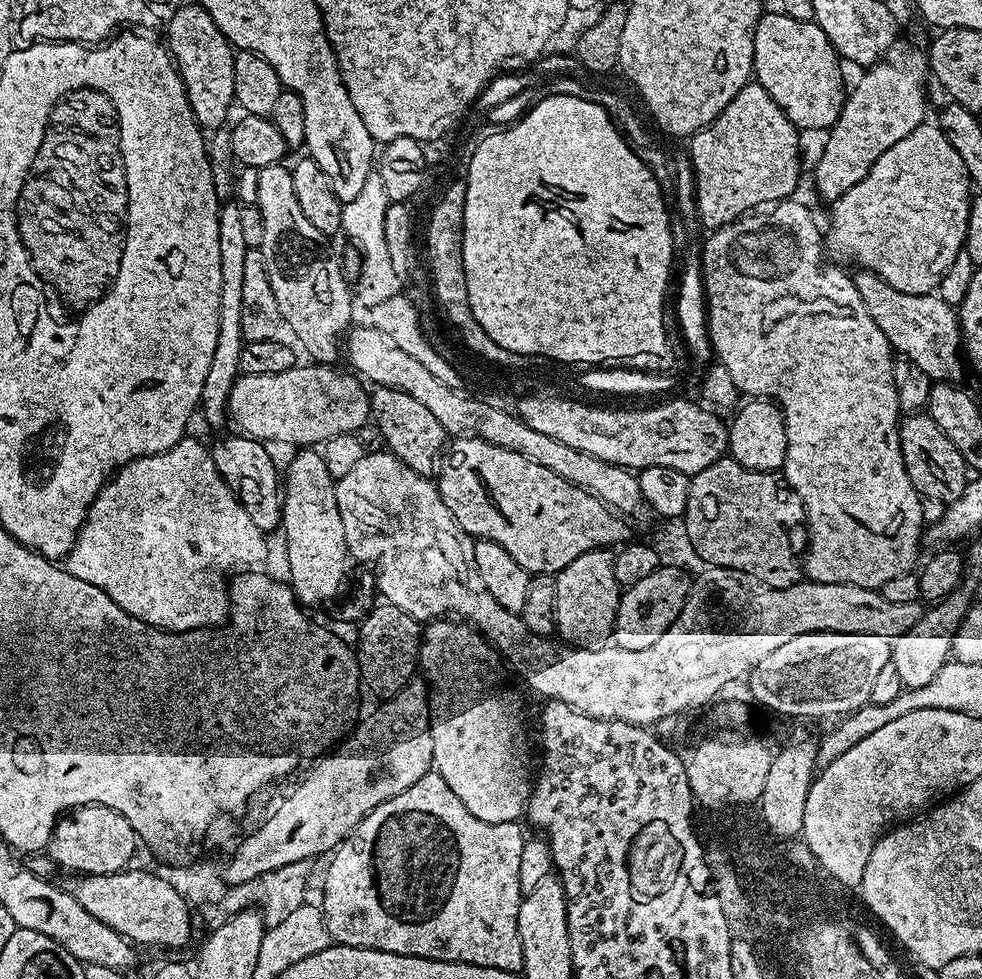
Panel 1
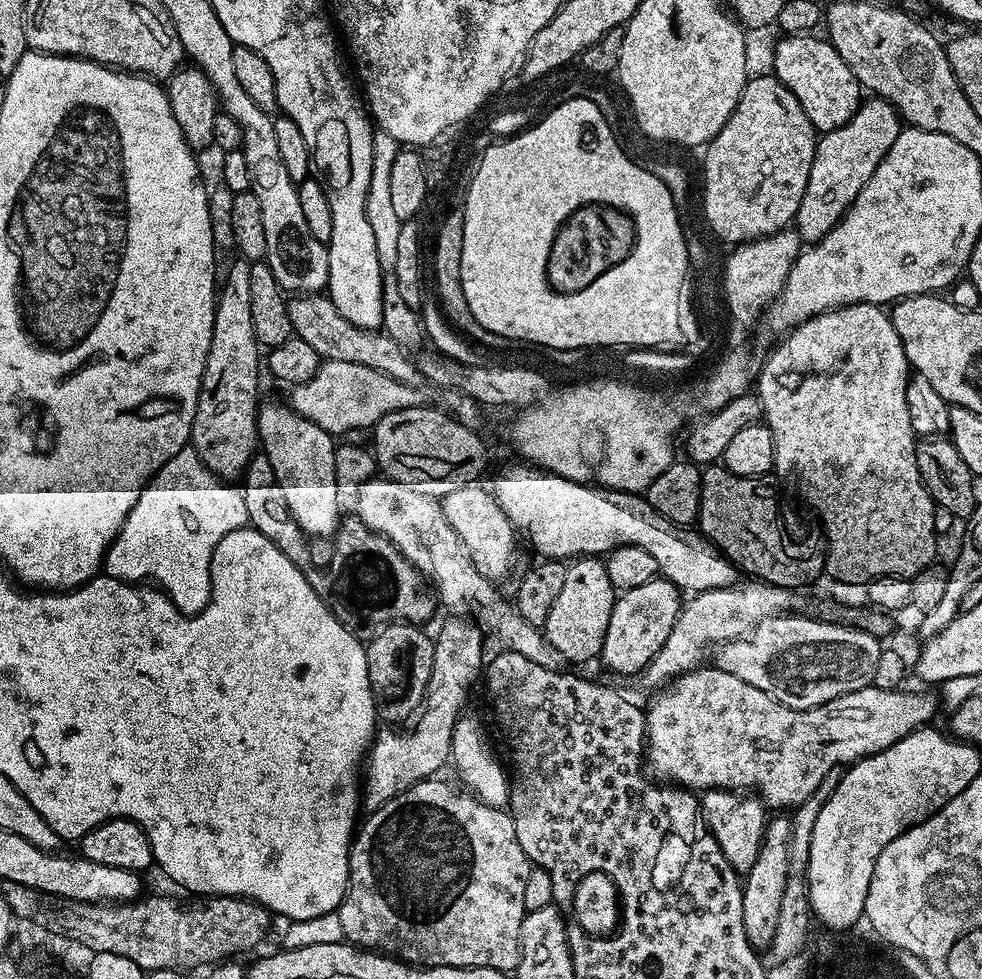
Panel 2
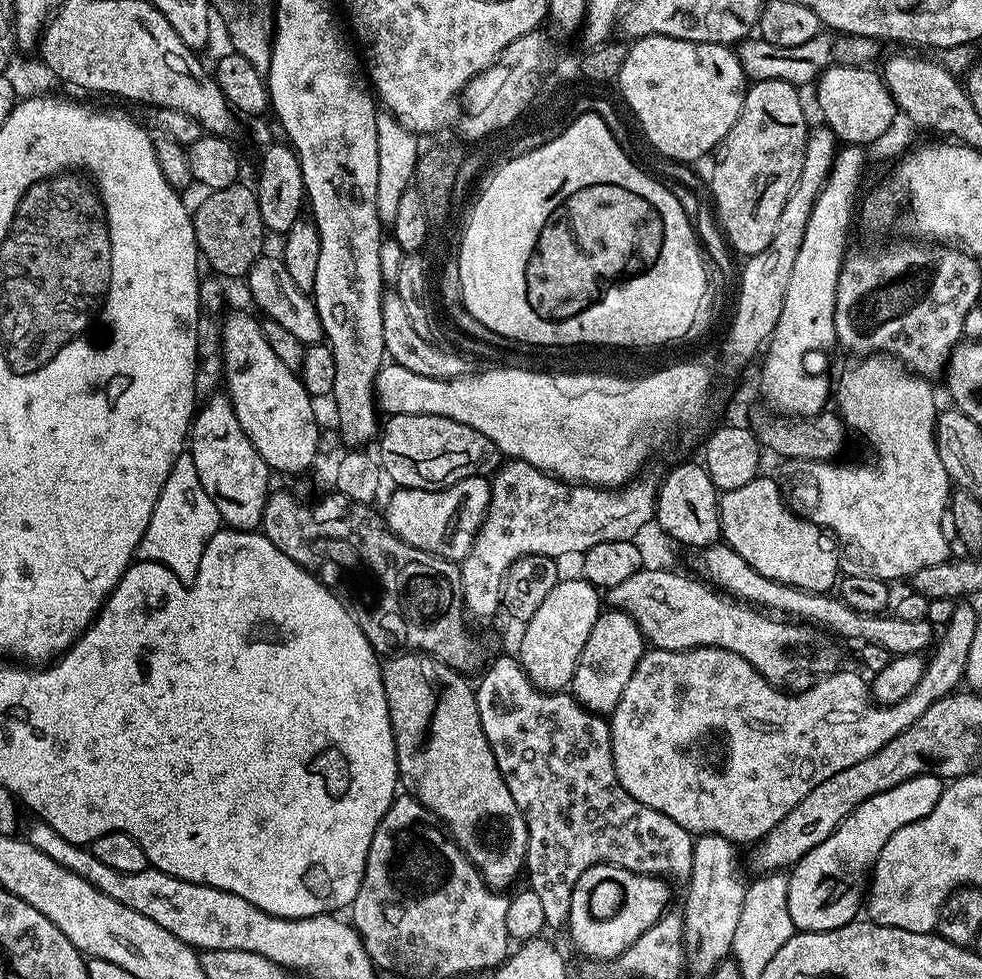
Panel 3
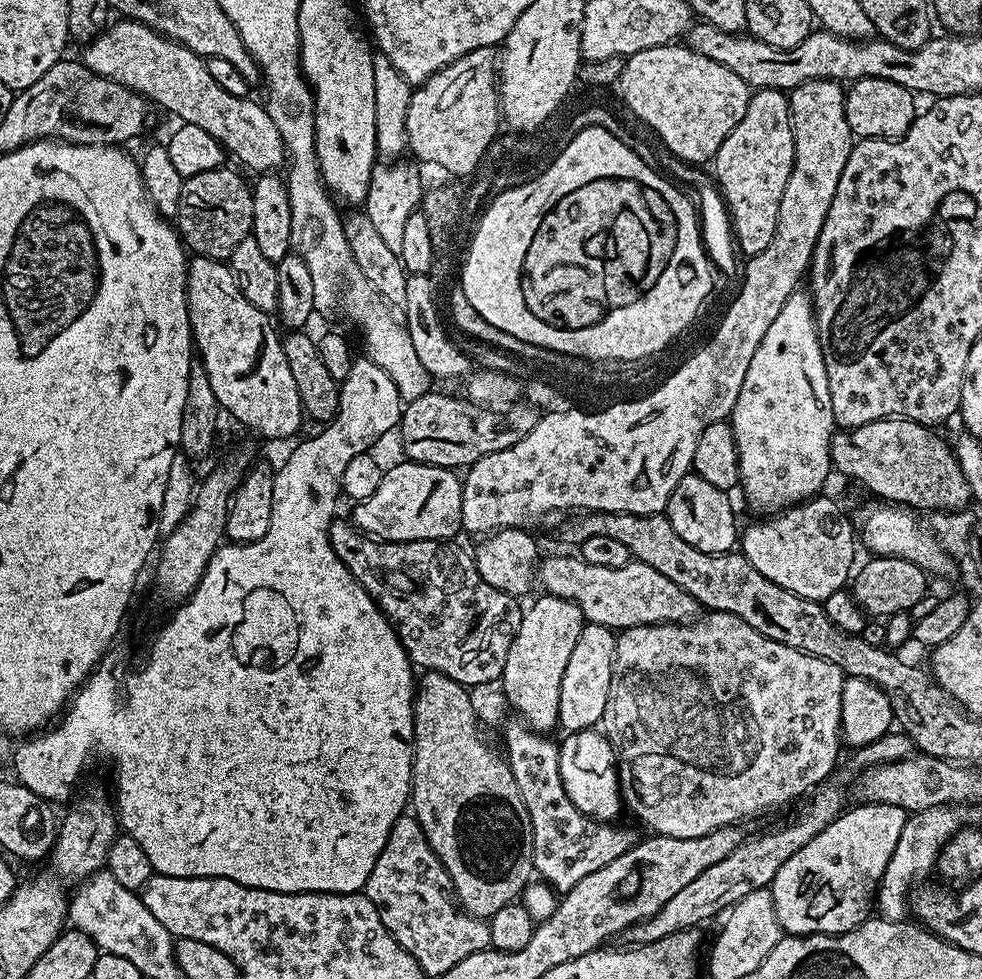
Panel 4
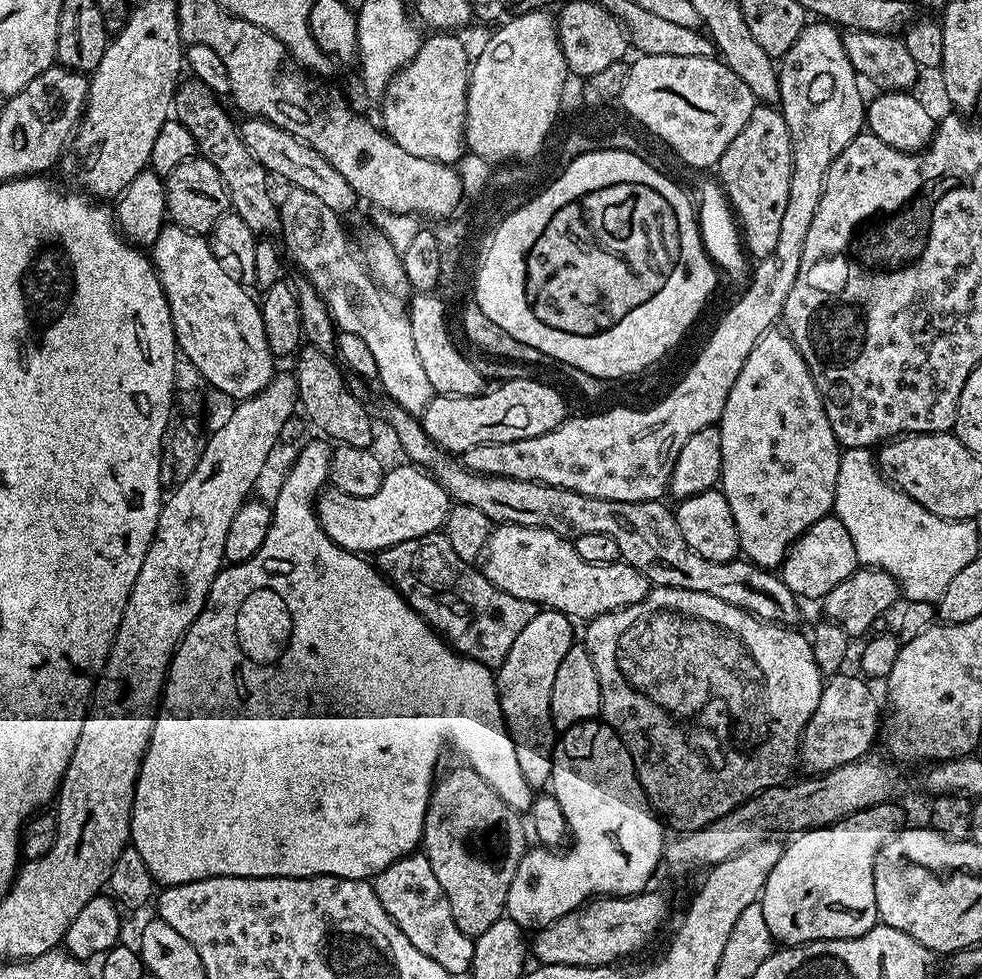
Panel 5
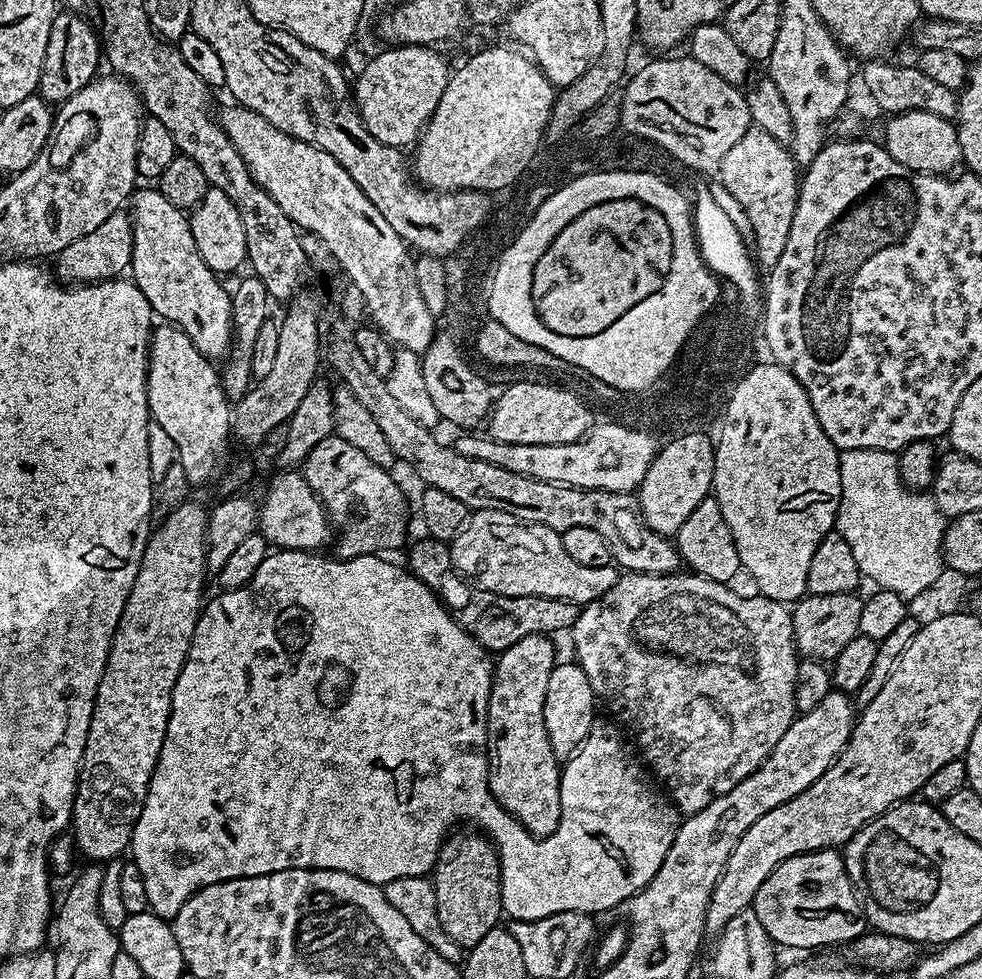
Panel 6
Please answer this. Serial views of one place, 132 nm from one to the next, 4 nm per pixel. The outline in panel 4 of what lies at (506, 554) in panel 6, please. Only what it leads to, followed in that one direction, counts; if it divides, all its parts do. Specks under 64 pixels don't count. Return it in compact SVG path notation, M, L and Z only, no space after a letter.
M572 554L572 556L545 555L538 565L538 580L541 585L544 583L543 591L547 593L547 595L566 598L570 602L574 602L578 606L578 610L582 610L582 614L587 623L606 626L613 630L623 630L626 628L633 628L634 626L646 626L647 624L686 624L695 620L702 612L698 601L690 594L686 594L686 590L682 590L682 586L678 586L675 582L670 582L670 578L665 578L662 574L658 574L658 570L654 570L654 566L646 566L645 564L638 564L635 562L630 562L626 566L611 568L610 566L590 566L590 562L581 560L579 555L576 554Z

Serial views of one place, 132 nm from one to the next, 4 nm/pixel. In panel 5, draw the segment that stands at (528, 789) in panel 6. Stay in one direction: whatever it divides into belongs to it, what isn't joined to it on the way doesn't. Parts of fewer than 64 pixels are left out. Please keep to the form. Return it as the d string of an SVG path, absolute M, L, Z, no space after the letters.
M537 611L522 634L514 638L506 658L495 673L504 726L516 747L522 778L526 778L532 790L543 784L545 787L552 778L552 753L558 736L552 727L550 694L554 690L554 674L558 674L558 666L562 666L566 650L570 650L574 643L572 624L573 621L562 612Z

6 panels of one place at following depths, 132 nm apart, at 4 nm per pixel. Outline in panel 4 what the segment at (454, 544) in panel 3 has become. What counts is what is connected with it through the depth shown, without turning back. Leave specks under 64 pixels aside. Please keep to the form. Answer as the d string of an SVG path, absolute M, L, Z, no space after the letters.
M403 462L396 464L385 471L382 482L378 482L378 490L370 494L370 498L359 501L350 515L351 523L355 524L362 532L377 540L442 540L451 541L455 532L461 531L460 519L462 518L462 490L464 485L461 477L453 469L439 468L429 464Z

